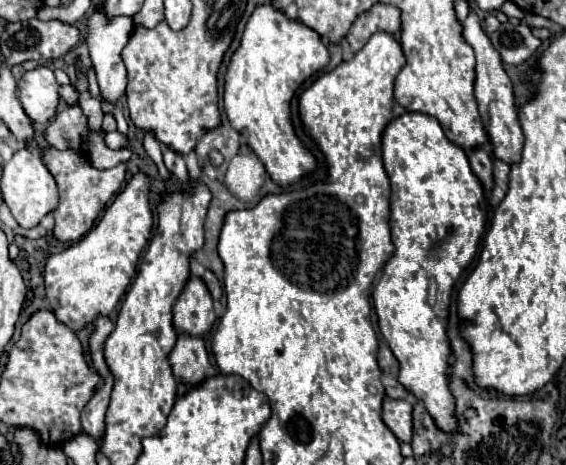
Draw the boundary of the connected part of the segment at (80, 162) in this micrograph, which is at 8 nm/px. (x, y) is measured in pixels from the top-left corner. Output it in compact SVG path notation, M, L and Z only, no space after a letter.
M56 147L42 149L42 161L54 175L60 191L60 203L52 211L54 215L54 237L62 243L76 243L80 241L94 225L96 217L102 213L102 209L108 205L112 195L120 191L124 179L126 179L126 163L118 163L112 169L96 169L92 167L88 155L76 149L58 151Z

